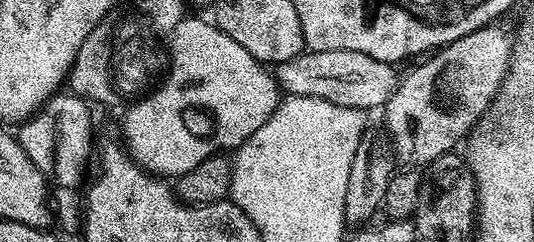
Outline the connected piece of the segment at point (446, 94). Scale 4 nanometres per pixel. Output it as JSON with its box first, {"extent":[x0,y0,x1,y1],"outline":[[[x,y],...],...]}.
{"extent":[382,23,512,167],"outline":[[[492,23],[420,60],[420,65],[396,84],[395,94],[382,110],[394,160],[403,167],[412,163],[427,167],[446,158],[447,152],[484,120],[507,75],[512,52],[512,30],[503,23]]]}

